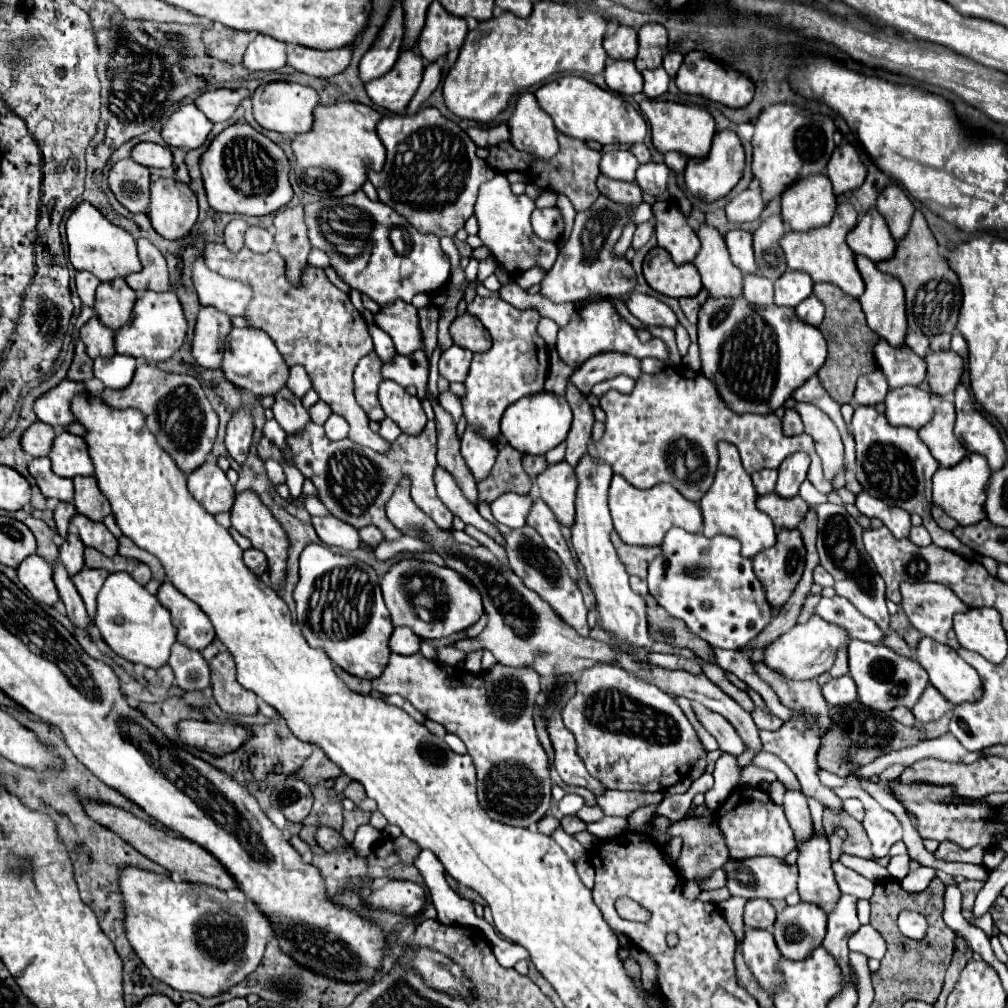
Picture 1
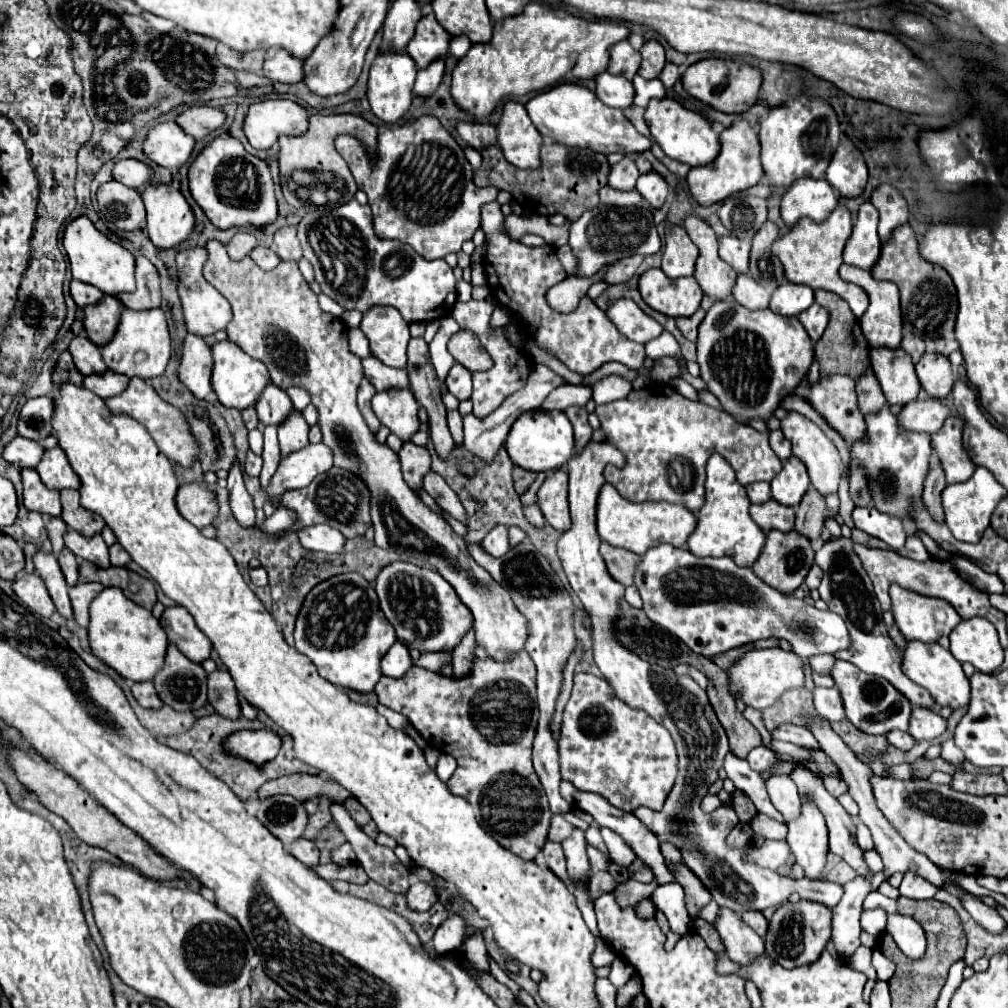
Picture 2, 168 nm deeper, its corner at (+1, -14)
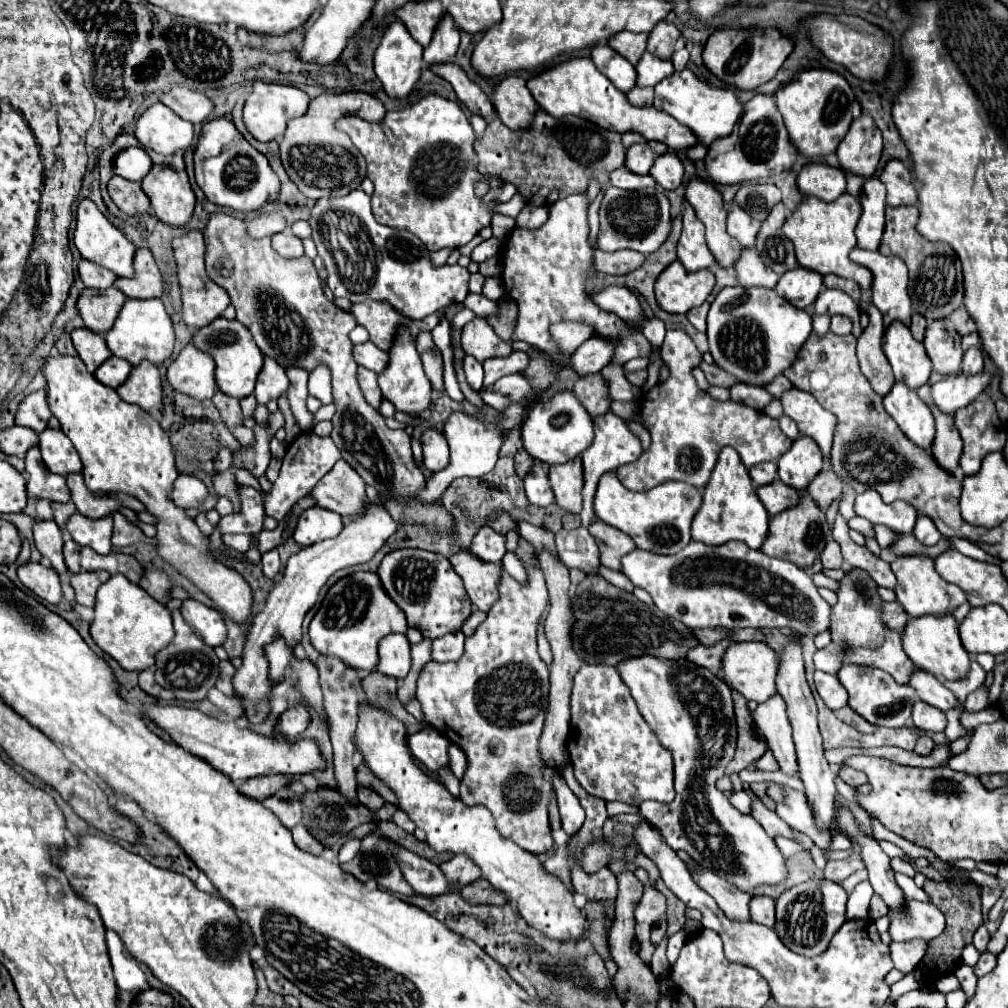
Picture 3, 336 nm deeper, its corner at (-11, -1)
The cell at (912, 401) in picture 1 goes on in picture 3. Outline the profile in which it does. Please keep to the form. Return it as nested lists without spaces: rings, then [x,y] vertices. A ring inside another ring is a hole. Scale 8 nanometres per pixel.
[[[981,371],[977,375],[949,375],[943,377],[939,383],[935,383],[933,389],[933,401],[937,407],[945,413],[955,413],[957,409],[969,405],[977,399],[991,383],[991,373]]]

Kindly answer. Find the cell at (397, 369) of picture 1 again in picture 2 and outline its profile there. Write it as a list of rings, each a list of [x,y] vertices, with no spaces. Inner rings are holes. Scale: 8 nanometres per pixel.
[[[375,356],[363,358],[363,370],[365,370],[365,378],[375,386],[377,392],[409,386],[409,376],[407,376],[405,368],[403,370],[389,368],[389,366],[381,364]]]

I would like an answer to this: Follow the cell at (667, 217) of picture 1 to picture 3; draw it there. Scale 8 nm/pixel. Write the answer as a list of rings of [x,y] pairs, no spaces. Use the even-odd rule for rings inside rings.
[[[685,201],[685,211],[683,211],[683,233],[677,245],[677,255],[679,261],[685,265],[687,271],[699,271],[707,269],[715,263],[715,257],[707,249],[705,243],[705,227],[697,219],[693,207]]]

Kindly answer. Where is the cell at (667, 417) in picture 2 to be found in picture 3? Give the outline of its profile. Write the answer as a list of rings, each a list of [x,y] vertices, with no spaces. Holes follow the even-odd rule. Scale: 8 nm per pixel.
[[[667,331],[661,359],[669,367],[669,379],[641,397],[639,411],[643,425],[651,433],[651,447],[641,453],[637,461],[617,469],[617,479],[627,489],[647,491],[671,479],[703,489],[711,477],[719,451],[727,445],[733,445],[733,449],[739,451],[747,469],[763,461],[777,461],[789,449],[791,439],[781,433],[777,419],[745,403],[717,401],[697,387],[691,371],[703,361],[703,357],[685,331]]]

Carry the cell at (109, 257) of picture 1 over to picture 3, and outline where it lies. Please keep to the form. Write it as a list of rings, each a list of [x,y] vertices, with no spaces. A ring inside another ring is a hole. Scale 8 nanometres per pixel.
[[[91,199],[79,201],[75,221],[77,221],[77,225],[75,225],[73,243],[79,249],[83,259],[89,259],[93,263],[99,263],[99,265],[111,269],[117,277],[131,277],[133,275],[133,255],[135,255],[133,243],[127,241],[123,237],[123,233],[105,219],[105,215],[95,207],[95,203]]]

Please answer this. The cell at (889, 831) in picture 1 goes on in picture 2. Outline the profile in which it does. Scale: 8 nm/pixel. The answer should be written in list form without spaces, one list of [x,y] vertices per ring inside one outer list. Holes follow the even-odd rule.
[[[869,872],[867,876],[857,876],[853,882],[847,882],[841,902],[835,908],[831,908],[833,912],[831,942],[841,958],[849,958],[861,946],[859,916],[863,910],[861,904],[865,896],[871,892],[871,882],[873,882],[873,872]]]

